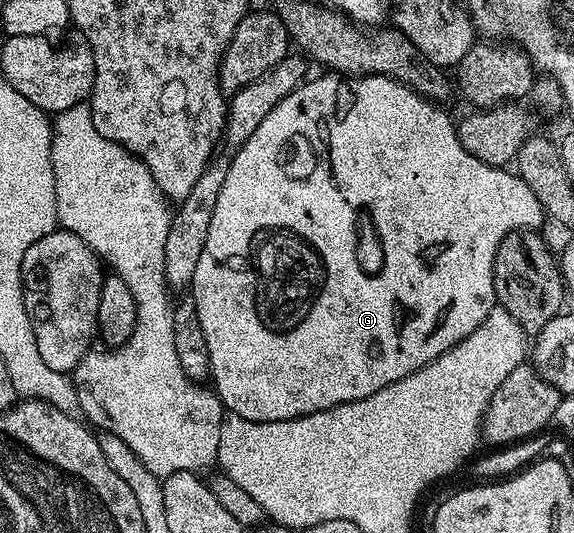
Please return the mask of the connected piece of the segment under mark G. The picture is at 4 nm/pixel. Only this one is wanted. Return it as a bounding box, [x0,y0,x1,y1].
[191,71,543,421]

